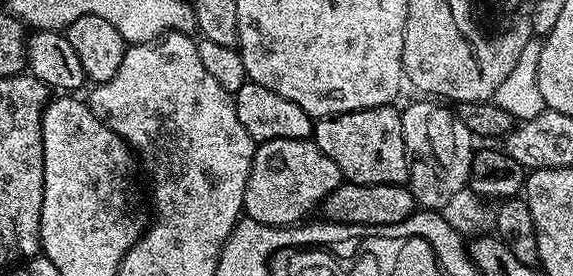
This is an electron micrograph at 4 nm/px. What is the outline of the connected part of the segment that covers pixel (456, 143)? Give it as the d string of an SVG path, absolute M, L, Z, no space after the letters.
M420 100L424 101L416 101L401 110L403 142L408 157L408 186L423 210L439 211L441 204L452 194L467 186L476 143L470 130L451 108L446 109L436 101Z

